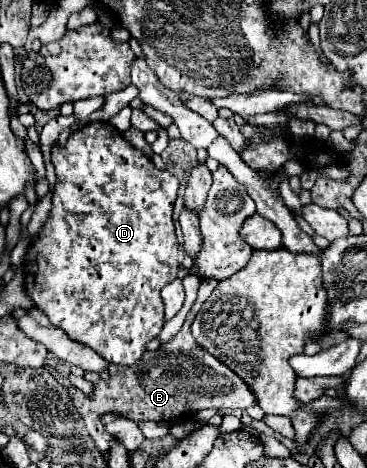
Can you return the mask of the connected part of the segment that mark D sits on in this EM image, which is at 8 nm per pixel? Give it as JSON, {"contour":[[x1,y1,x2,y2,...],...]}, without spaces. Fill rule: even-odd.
{"contour":[[103,121,89,123,87,127,81,127,79,131,71,133,63,147,51,149,51,159,53,159,53,165,55,165,55,171,57,171,57,185,55,185,55,193,53,193,53,209,49,213,47,223,41,227,39,237,27,249,25,263,23,263,25,291,33,299,33,303,49,317,49,321,55,327,63,329,73,341,79,341,79,343,91,347,109,363,133,365,135,361,141,359,141,355,145,353,145,345,151,339,157,337,157,333,161,331,161,327,165,323,161,289,177,277,177,269,179,269,179,245,177,245,175,227,173,227,173,221,171,221,173,203,175,203,175,197,177,197,177,191,179,191,179,179,175,175,171,175,169,171,159,171,143,151,129,145,117,129,113,129,111,125,107,125]]}

